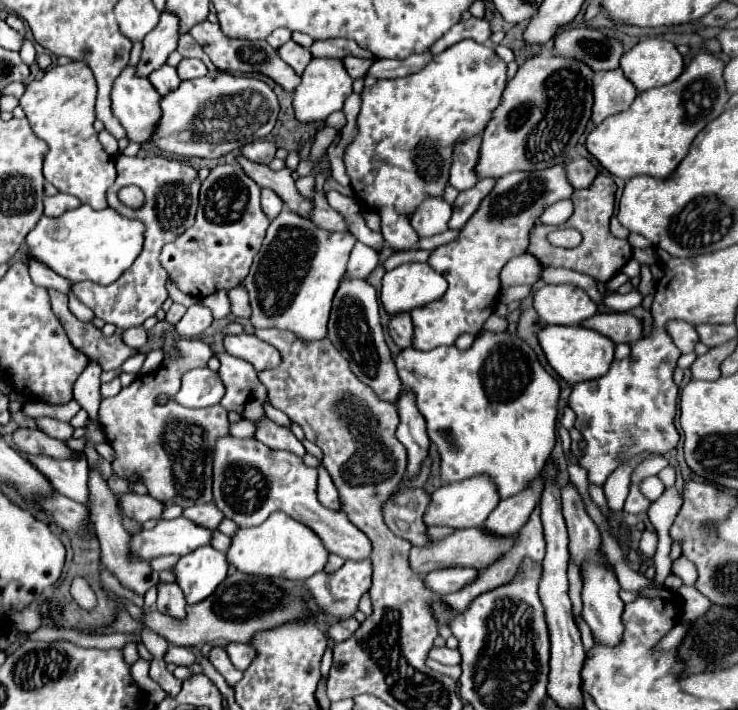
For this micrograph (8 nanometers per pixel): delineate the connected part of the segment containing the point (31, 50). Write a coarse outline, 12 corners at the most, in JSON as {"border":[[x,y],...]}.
{"border":[[24,39],[19,51],[22,61],[31,66],[36,58],[33,43]]}

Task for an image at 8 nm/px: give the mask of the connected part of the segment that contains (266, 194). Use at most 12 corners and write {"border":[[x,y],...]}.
{"border":[[262,190],[262,210],[270,220],[284,208],[272,190]]}

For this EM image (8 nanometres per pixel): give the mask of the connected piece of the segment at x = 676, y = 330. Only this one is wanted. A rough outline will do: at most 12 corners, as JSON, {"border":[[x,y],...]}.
{"border":[[670,320],[666,332],[686,354],[694,350],[698,334],[692,324]]}

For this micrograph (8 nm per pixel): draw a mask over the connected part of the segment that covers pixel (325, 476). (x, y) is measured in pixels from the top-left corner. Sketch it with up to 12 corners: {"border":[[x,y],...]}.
{"border":[[318,466],[318,500],[340,510],[340,498],[330,474]]}

